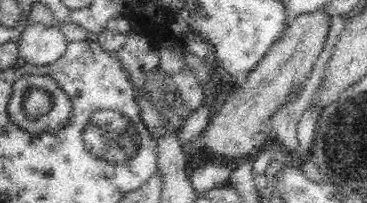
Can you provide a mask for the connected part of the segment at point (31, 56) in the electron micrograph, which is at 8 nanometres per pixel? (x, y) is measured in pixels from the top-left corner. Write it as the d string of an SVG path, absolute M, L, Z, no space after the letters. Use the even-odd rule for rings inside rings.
M28 25L19 35L20 57L30 65L47 66L61 58L68 47L66 35L55 26Z

